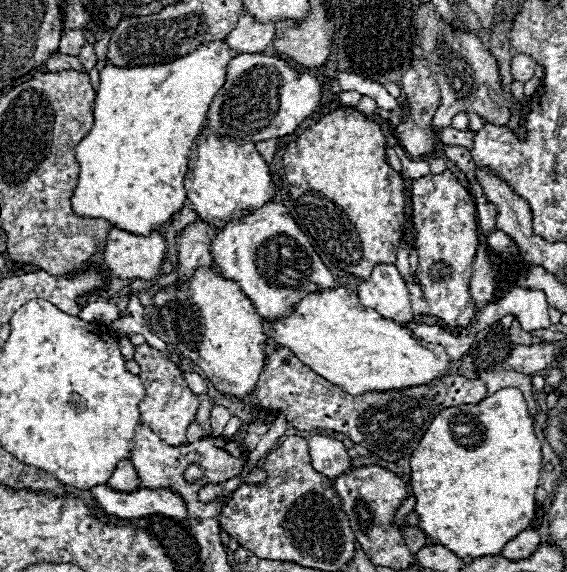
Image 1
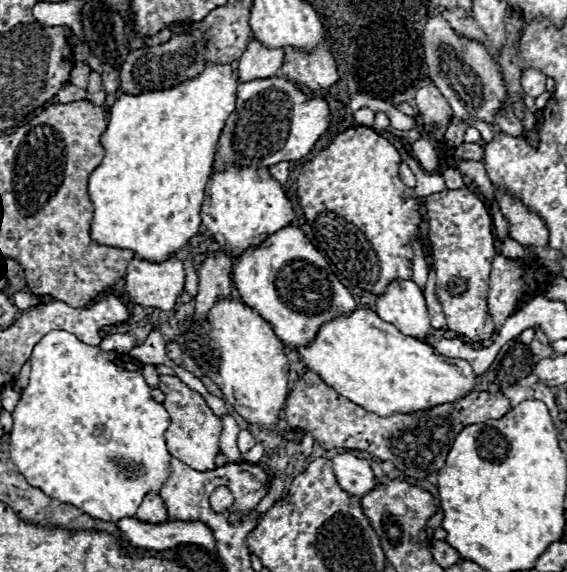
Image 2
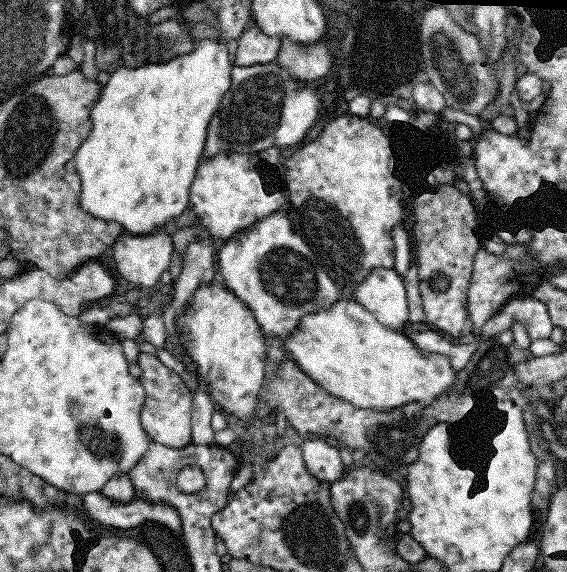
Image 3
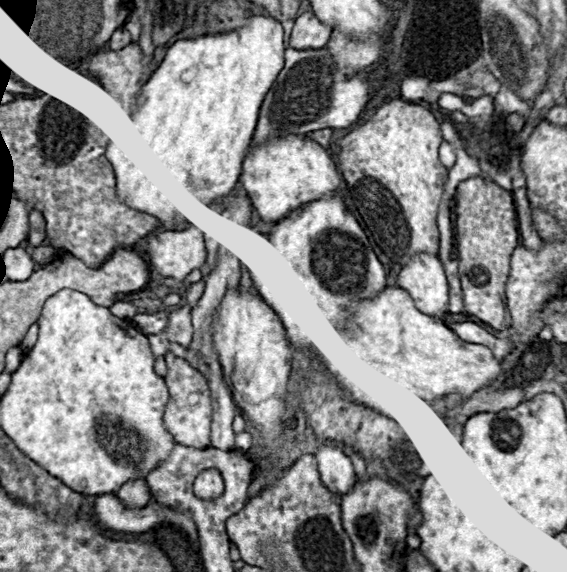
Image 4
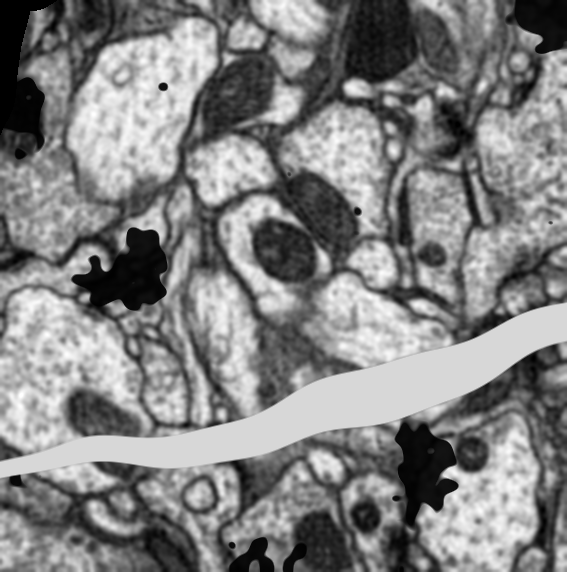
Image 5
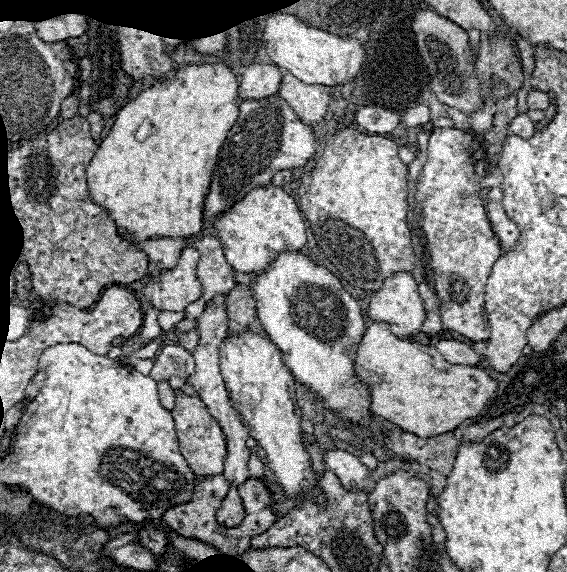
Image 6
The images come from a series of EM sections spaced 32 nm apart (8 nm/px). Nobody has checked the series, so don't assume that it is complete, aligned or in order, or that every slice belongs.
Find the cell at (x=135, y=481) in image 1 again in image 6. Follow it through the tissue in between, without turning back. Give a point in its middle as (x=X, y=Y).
(x=155, y=539)

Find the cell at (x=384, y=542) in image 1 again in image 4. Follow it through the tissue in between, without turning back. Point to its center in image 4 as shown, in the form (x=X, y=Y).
(x=375, y=516)

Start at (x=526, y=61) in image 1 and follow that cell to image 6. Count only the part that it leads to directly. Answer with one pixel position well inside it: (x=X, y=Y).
(x=538, y=100)

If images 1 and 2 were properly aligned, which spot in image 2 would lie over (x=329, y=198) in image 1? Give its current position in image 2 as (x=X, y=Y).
(x=345, y=218)

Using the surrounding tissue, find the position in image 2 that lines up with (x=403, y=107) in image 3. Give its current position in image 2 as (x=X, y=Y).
(x=409, y=113)

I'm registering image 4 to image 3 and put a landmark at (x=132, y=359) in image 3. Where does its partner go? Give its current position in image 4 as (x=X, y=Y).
(x=157, y=357)

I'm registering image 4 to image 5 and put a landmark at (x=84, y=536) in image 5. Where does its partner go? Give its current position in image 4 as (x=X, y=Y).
(x=91, y=538)

